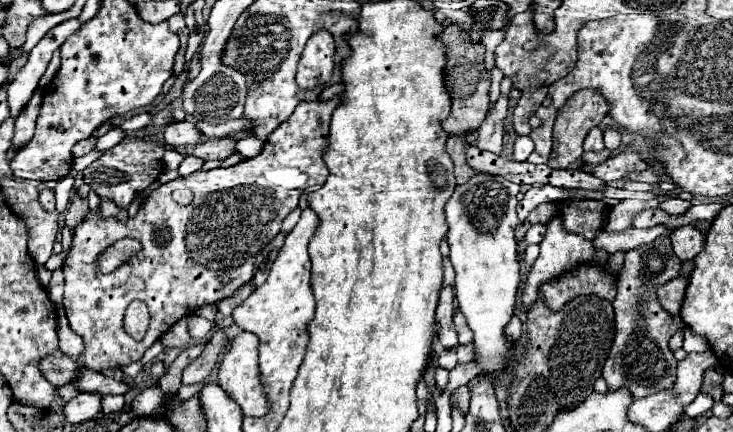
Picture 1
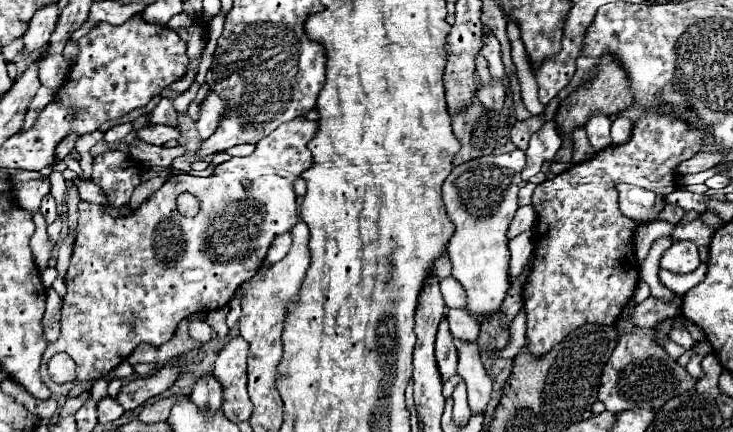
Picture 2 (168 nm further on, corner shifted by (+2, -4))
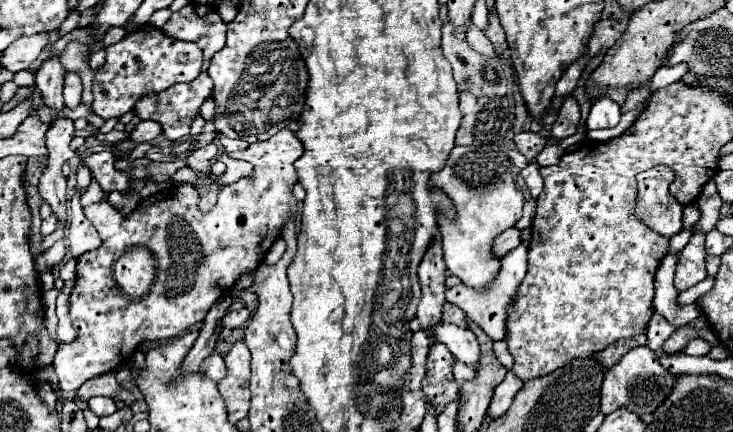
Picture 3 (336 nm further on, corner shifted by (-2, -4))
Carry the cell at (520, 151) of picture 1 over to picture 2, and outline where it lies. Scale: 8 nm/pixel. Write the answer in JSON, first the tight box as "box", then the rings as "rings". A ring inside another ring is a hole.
{"box":[443,150,523,320],"rings":[[[513,150],[501,156],[481,156],[453,168],[443,184],[443,202],[447,206],[447,216],[455,224],[455,234],[447,244],[447,254],[453,264],[451,274],[465,288],[467,312],[477,320],[487,320],[495,312],[499,312],[511,286],[507,228],[517,210],[517,192],[521,182],[519,172],[523,170],[523,166],[523,150]]]}

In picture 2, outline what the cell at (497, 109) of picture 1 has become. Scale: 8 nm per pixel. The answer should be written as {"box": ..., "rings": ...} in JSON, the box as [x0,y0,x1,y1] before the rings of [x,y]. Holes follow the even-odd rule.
{"box":[477,80,505,112],"rings":[[[491,80],[491,84],[487,84],[487,86],[479,84],[477,100],[479,100],[487,110],[501,112],[503,102],[505,102],[505,88],[503,88],[503,84],[497,82],[497,80]]]}

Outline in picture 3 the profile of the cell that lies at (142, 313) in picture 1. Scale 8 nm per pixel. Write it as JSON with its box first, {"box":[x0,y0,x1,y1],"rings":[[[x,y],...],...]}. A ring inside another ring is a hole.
{"box":[221,308,251,329],"rings":[[[243,308],[243,310],[237,310],[237,312],[229,312],[227,316],[222,318],[221,324],[223,328],[235,329],[243,326],[249,318],[251,318],[251,312],[247,308]]]}

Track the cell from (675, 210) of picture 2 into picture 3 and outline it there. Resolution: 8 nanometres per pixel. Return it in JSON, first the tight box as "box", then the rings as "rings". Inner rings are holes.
{"box":[683,204,701,228],"rings":[[[689,204],[689,206],[685,206],[685,210],[683,210],[683,224],[685,224],[685,228],[693,228],[697,222],[699,222],[699,218],[701,218],[701,212],[699,212],[699,208],[695,206],[695,204]]]}

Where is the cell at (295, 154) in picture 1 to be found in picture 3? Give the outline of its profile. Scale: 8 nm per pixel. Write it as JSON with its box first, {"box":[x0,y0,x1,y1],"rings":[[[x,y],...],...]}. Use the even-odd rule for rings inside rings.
{"box":[53,128,303,394],"rings":[[[287,128],[279,130],[277,134],[273,134],[263,142],[251,144],[243,152],[233,152],[231,154],[233,158],[247,160],[255,166],[255,176],[243,178],[231,186],[221,186],[219,200],[215,208],[207,214],[203,214],[197,208],[199,192],[189,184],[175,186],[173,194],[163,196],[161,200],[153,200],[147,208],[139,208],[129,216],[115,212],[115,208],[107,200],[87,206],[85,216],[97,228],[103,244],[97,250],[85,252],[83,256],[77,258],[77,282],[71,292],[71,322],[79,336],[71,344],[59,344],[53,360],[53,368],[57,372],[61,392],[73,394],[87,380],[111,372],[123,362],[129,362],[129,358],[143,340],[171,340],[177,338],[187,328],[201,324],[209,308],[231,292],[239,276],[243,272],[255,270],[263,262],[267,250],[279,238],[279,232],[287,222],[287,218],[297,212],[297,200],[291,194],[293,186],[297,184],[297,172],[293,162],[301,154],[303,154],[303,144]],[[135,246],[147,246],[157,260],[157,278],[153,282],[151,292],[141,300],[131,300],[129,296],[123,296],[121,288],[115,284],[113,278],[115,260],[125,250]]]}

